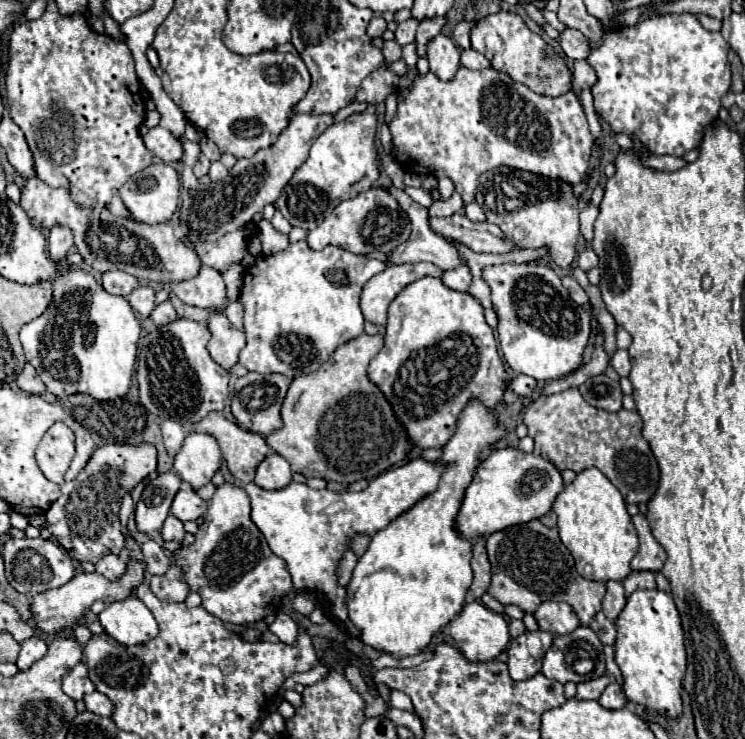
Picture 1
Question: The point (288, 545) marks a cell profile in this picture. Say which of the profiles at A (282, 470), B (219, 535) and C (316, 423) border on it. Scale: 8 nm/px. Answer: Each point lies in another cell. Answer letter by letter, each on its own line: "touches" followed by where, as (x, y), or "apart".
A: touches (271, 489)
B: touches (266, 539)
C: touches (388, 469)

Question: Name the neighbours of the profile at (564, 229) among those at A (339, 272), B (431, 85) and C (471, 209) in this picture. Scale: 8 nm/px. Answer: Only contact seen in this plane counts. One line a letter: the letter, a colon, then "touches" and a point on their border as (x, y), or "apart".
A: apart
B: touches (522, 170)
C: touches (481, 209)

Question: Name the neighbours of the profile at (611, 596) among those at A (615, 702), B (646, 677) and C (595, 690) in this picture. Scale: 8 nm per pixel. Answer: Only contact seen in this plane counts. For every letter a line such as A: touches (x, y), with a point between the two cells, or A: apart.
A: apart
B: touches (621, 610)
C: apart

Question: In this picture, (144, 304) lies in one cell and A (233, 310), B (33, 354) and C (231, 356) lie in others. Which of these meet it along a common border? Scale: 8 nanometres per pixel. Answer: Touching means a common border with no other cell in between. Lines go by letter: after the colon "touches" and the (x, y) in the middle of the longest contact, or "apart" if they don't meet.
A: apart
B: touches (131, 307)
C: apart

